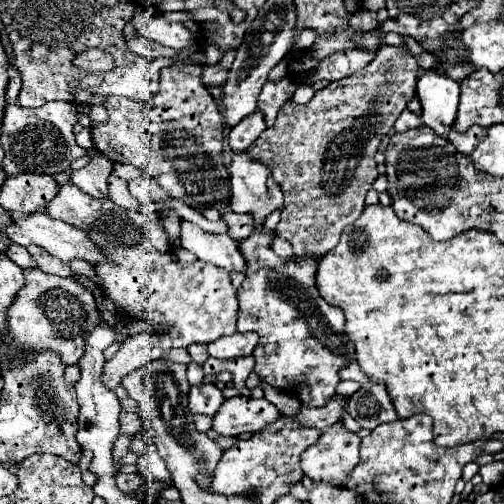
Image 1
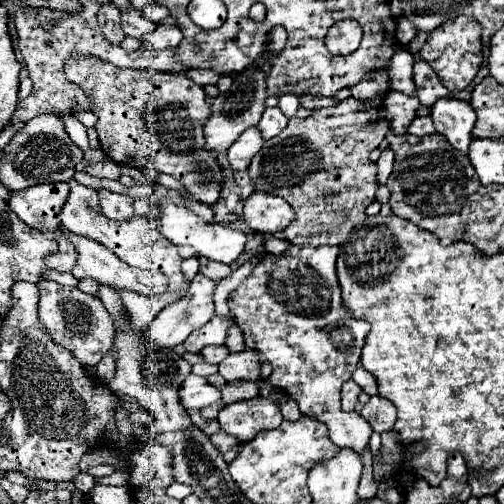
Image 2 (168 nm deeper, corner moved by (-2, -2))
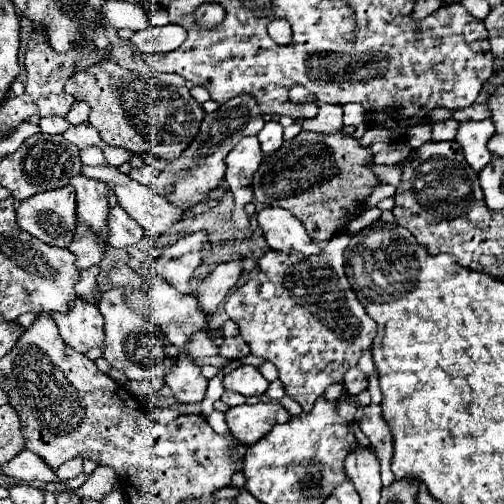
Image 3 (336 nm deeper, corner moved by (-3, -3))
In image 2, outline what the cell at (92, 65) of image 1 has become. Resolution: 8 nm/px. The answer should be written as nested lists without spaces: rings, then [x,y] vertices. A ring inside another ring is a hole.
[[[80,58],[66,62],[66,78],[86,92],[92,104],[92,112],[98,116],[96,132],[100,138],[100,146],[110,160],[114,160],[116,164],[128,164],[134,168],[146,166],[170,174],[188,188],[192,200],[200,200],[202,204],[212,206],[218,200],[224,176],[218,160],[210,158],[210,154],[202,150],[202,122],[210,116],[210,104],[206,102],[202,86],[198,86],[184,74],[150,74],[146,70],[122,70],[110,66],[108,62],[98,62],[98,58]]]

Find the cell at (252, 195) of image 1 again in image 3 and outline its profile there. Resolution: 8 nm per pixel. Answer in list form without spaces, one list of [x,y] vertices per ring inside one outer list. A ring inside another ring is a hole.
[[[265,207],[257,215],[267,245],[275,251],[303,251],[305,255],[319,253],[319,247],[309,239],[303,223],[285,209]]]

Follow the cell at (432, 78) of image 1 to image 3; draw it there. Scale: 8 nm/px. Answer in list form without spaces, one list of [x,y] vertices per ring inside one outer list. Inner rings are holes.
[[[483,119],[483,121],[461,121],[457,129],[455,141],[461,145],[467,163],[473,167],[475,173],[479,173],[489,161],[491,153],[487,149],[487,139],[495,133],[493,121]]]

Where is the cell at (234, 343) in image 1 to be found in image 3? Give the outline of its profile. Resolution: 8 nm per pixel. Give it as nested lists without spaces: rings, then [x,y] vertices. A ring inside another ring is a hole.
[[[241,365],[239,369],[235,369],[223,377],[223,385],[225,385],[225,389],[241,393],[245,397],[257,397],[267,389],[269,383],[257,367]]]

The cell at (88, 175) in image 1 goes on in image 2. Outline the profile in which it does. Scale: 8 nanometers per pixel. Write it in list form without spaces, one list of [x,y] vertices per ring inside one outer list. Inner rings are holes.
[[[98,190],[100,194],[100,206],[102,214],[108,216],[110,220],[130,220],[134,218],[134,200],[130,196],[114,194],[108,190]]]

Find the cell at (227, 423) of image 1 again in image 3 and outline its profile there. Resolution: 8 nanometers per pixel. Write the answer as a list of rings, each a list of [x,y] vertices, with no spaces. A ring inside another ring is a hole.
[[[243,403],[229,407],[225,413],[229,431],[245,445],[257,443],[275,423],[285,423],[289,417],[287,409],[279,403]]]

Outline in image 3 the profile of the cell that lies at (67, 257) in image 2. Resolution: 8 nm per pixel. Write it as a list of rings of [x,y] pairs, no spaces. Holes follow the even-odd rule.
[[[79,225],[75,229],[69,251],[75,255],[75,267],[79,267],[79,269],[99,265],[105,255],[105,247],[91,235],[91,231],[87,231],[85,225]]]

